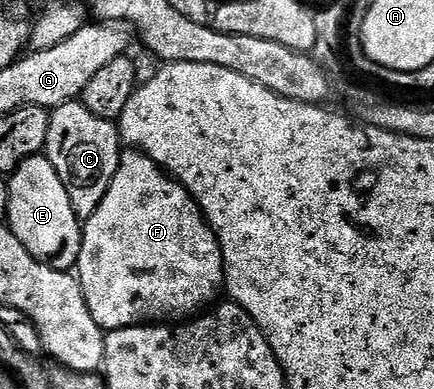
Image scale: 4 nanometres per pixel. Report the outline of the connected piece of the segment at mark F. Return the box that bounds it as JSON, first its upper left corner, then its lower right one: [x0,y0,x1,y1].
[77,148,224,331]

